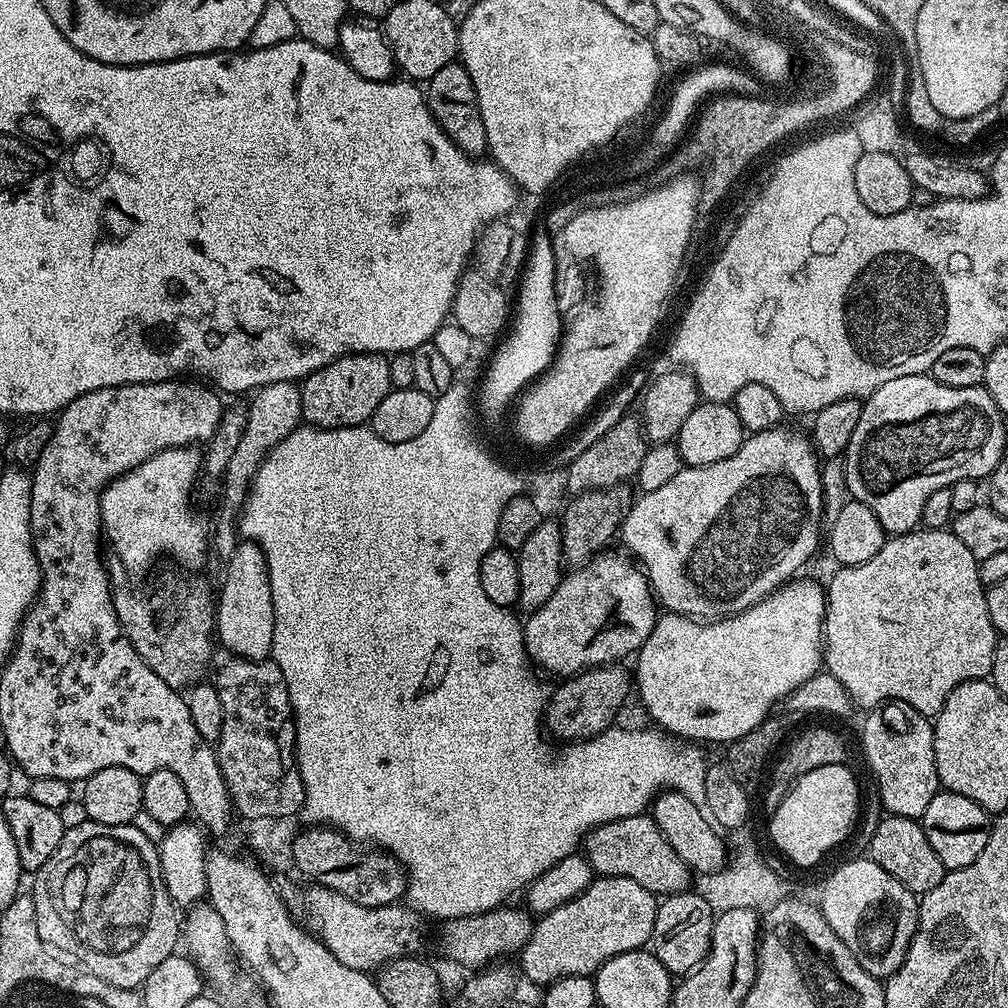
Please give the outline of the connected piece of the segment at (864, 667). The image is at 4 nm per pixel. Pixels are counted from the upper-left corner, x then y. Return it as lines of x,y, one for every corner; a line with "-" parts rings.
924,528
893,535
885,539
882,550
878,550
870,562
840,566
835,570
837,572
833,574
832,581
826,584
822,664
826,671
838,678
838,682
842,682
857,709
871,710
885,702
899,702
909,704
923,716
934,718
942,710
946,698
950,698
950,694
962,682
991,677
994,646
998,637
990,622
990,610
986,610
986,585
980,581
980,566
974,554
966,550
965,544
951,530

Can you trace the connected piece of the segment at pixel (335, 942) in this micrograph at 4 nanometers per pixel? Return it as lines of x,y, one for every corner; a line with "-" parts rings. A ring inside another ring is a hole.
312,886
309,889
308,916
312,919
311,927
320,941
328,947
330,954
334,954
338,962
342,962
342,966
371,973
392,960
421,951
420,939
424,936
424,928
420,925
422,916
411,907
400,908
401,905
395,903
367,908
346,898
346,894
338,894
329,888

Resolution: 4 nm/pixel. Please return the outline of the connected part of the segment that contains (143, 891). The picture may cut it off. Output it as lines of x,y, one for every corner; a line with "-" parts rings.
87,818
81,821
73,828
72,825
65,827
58,850
50,854
43,866
35,869
36,881
30,895
34,902
38,934
42,934
42,942
61,954
71,954
89,972
98,978
106,978
112,986
139,989
146,978
150,978
154,966
177,951
176,943
182,940
181,913
164,887
160,854
154,840
136,828
135,823
102,826

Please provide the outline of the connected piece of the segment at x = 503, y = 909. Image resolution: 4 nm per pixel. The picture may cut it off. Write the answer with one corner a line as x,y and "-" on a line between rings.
501,906
493,908
490,912
483,912
477,916
461,916
451,923
444,932
444,948
452,960
472,968
468,970
480,970
501,958
519,953
521,948
532,933
534,923
533,913
520,908
508,908
512,906

